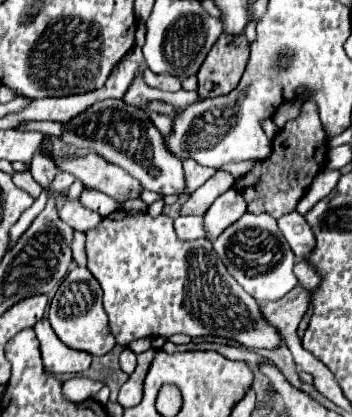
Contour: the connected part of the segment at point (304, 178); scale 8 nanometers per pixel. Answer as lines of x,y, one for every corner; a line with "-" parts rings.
303,102
301,112
295,120
289,120
273,138
271,154
265,160
259,160
245,176
237,178
235,188
245,196
249,212
269,214
275,220
285,212
293,212
305,192
311,188
315,176
327,166
327,146
329,138
319,120
317,104

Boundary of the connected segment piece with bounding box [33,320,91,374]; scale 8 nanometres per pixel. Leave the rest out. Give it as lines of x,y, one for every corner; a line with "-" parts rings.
47,320
37,322
33,330
37,334
37,340
41,342
43,366
51,374
77,374
91,366
91,356
87,352
79,352
65,346

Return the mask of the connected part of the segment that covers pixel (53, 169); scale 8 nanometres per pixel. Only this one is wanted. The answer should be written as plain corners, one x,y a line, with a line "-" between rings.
37,150
33,154
33,160
31,160
31,176
43,186
43,188
49,188
49,184
53,182
57,174
57,166
53,164
53,160
43,152
43,150

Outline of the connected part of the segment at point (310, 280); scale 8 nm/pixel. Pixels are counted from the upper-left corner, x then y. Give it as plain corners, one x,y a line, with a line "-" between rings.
301,260
295,264
295,276
299,284
307,290
313,290
313,286
321,284
321,276
317,276
317,270
307,260

